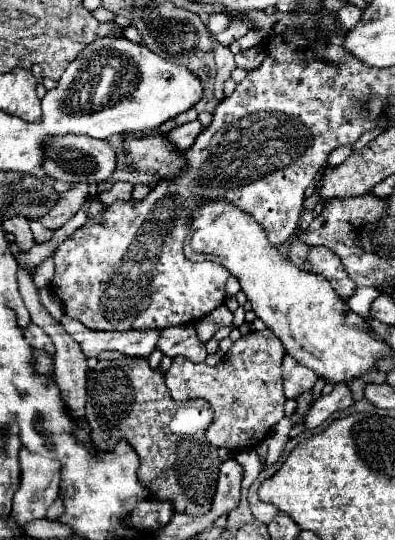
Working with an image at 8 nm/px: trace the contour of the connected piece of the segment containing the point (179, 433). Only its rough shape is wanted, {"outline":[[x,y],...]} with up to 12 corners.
{"outline":[[143,357],[87,379],[93,445],[139,453],[139,481],[177,513],[209,511],[213,411],[173,401]]}

